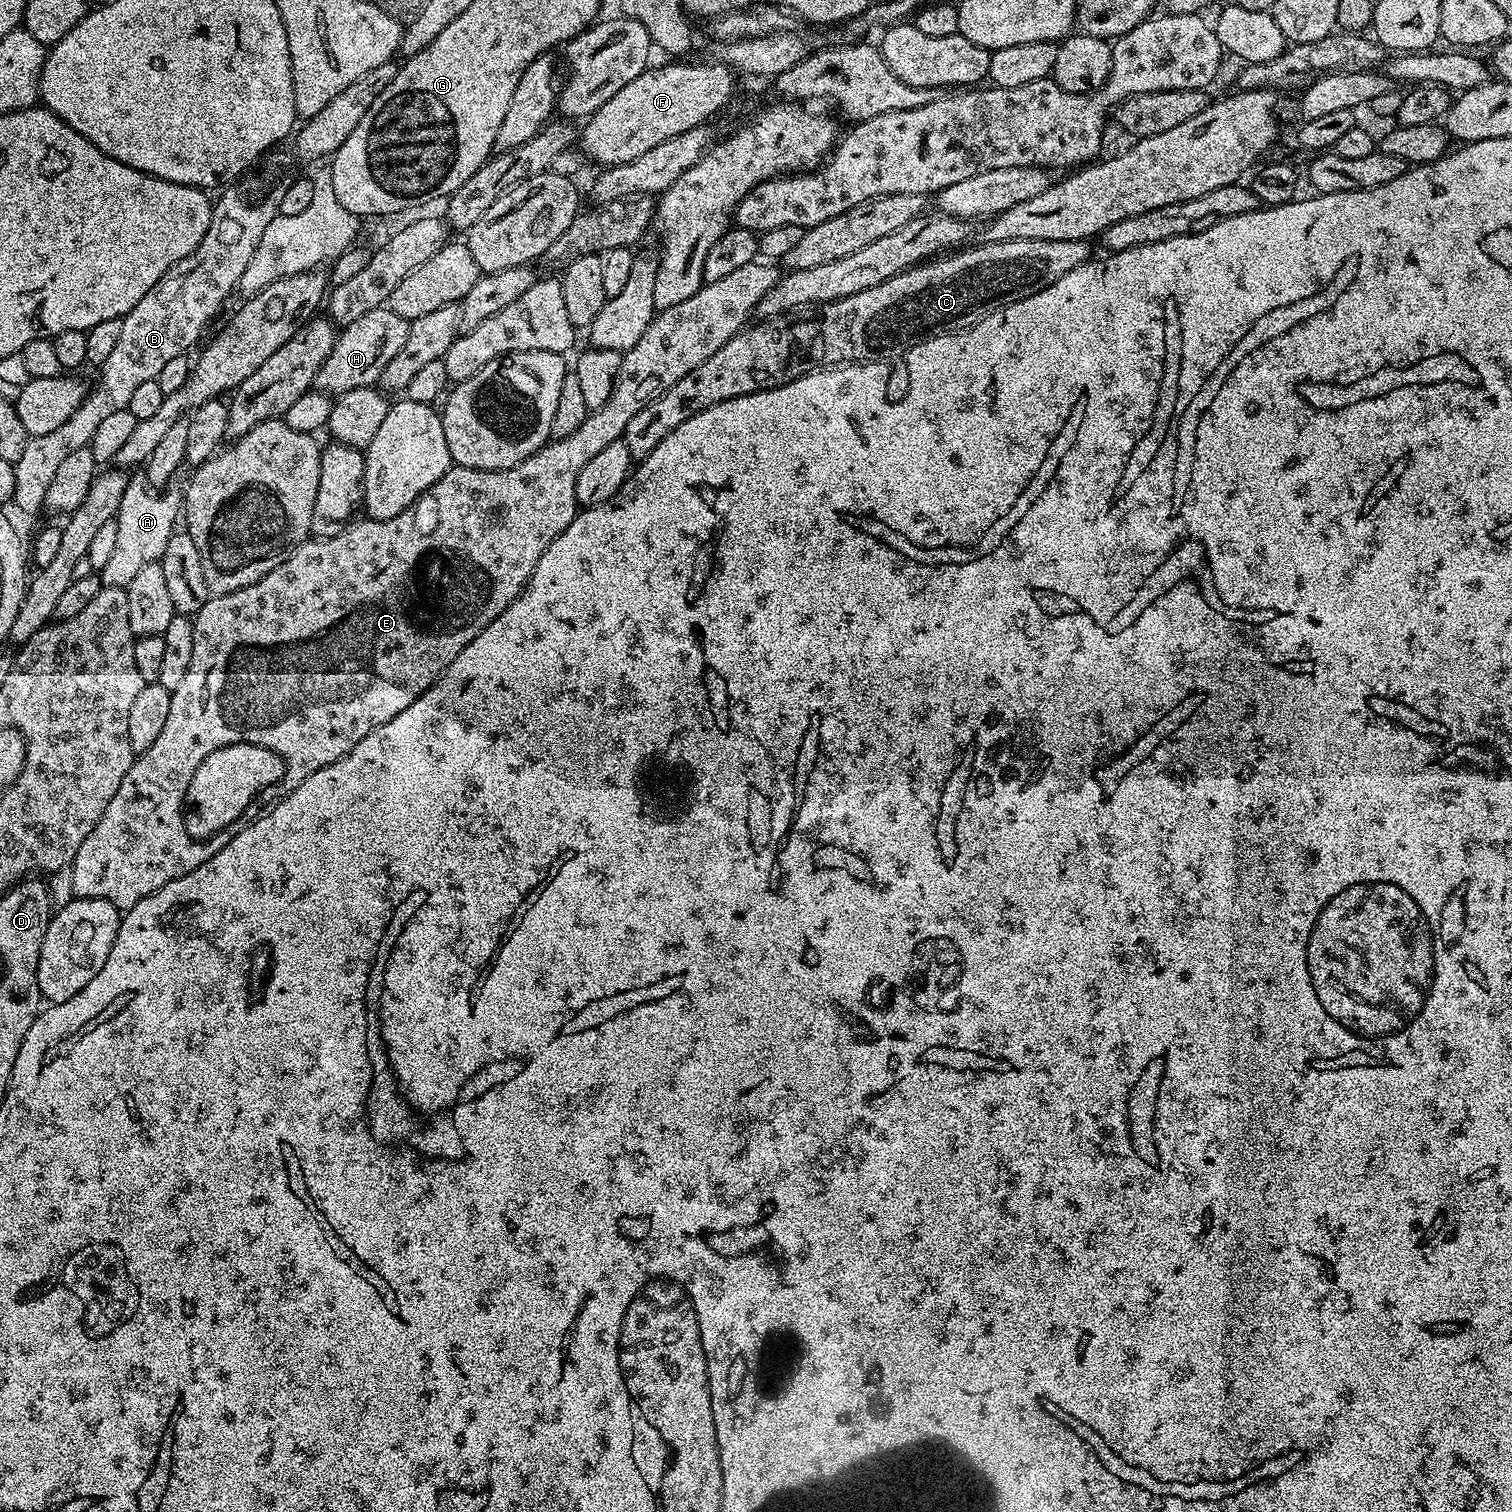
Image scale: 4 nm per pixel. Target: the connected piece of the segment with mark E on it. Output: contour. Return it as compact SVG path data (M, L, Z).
M753 262L746 266L738 266L738 270L726 274L726 278L722 278L718 282L705 283L693 296L686 298L686 302L678 302L678 306L659 309L650 322L650 326L646 326L646 334L642 334L642 338L638 338L636 345L629 352L624 353L622 370L618 370L614 390L610 394L610 398L606 398L606 406L589 411L586 422L582 422L582 426L578 426L578 430L574 430L574 434L561 440L549 439L548 443L543 444L537 452L530 454L530 458L509 468L503 468L500 472L453 466L448 469L446 475L438 478L438 482L431 484L410 507L402 510L402 514L389 520L363 518L364 520L358 521L359 519L357 519L336 530L341 530L341 532L336 532L333 536L326 537L325 540L309 538L298 546L298 550L294 550L294 554L290 554L290 558L286 558L286 562L282 562L282 566L274 566L274 570L270 570L270 574L266 574L258 582L254 582L250 586L242 586L238 590L227 592L221 596L209 595L202 610L198 610L192 620L194 650L190 654L190 666L187 668L185 676L182 677L182 683L172 689L170 714L166 718L166 723L162 725L158 739L154 741L154 746L150 746L150 750L139 753L133 759L126 778L122 778L122 786L118 786L118 794L114 794L114 798L110 798L110 806L106 806L106 814L100 819L98 826L94 826L94 830L90 830L90 834L86 834L86 842L82 842L82 846L78 846L78 854L71 862L73 897L82 900L102 898L121 910L133 908L138 902L142 902L142 898L162 890L162 886L166 886L166 882L174 882L174 878L182 878L186 874L190 874L190 870L198 870L198 866L202 866L202 862L206 862L214 854L218 854L218 850L222 850L222 846L226 846L226 842L230 842L230 838L234 835L231 827L214 833L208 840L195 840L187 833L184 821L185 800L187 790L190 789L191 778L194 777L198 766L201 766L212 751L234 743L254 743L258 746L268 747L287 763L286 784L289 789L294 789L302 782L306 782L306 778L310 778L310 774L314 774L318 770L338 762L338 758L350 754L350 750L354 750L354 746L358 746L358 742L362 742L362 738L366 738L366 734L370 734L370 730L378 730L378 726L390 722L390 718L398 718L398 714L402 714L402 710L406 710L406 706L410 706L410 702L418 699L447 670L450 662L454 662L454 658L458 658L458 654L462 654L462 650L466 650L466 646L470 646L470 642L474 642L474 638L478 638L478 634L482 634L482 630L486 630L486 626L490 626L490 622L494 622L498 618L498 614L502 614L502 610L509 608L524 591L525 584L532 577L534 566L538 566L538 558L542 558L542 554L546 554L550 542L554 542L554 538L558 538L558 534L562 534L562 530L566 530L566 526L570 526L570 522L577 514L578 505L574 494L574 482L578 482L578 470L582 470L582 466L586 466L586 462L590 462L590 458L594 458L594 454L598 454L604 447L610 446L610 442L621 439L630 418L634 418L634 414L638 414L638 410L642 410L642 406L650 406L650 402L654 402L654 398L658 398L666 390L670 390L670 386L674 386L674 382L678 382L678 378L686 378L686 374L690 374L690 370L694 370L694 366L702 366L702 362L706 362L706 358L710 358L710 354L722 350L722 346L726 346L726 342L730 338L734 338L737 332L749 323L748 315L759 309L762 298L781 280L781 277L781 269L775 263Z

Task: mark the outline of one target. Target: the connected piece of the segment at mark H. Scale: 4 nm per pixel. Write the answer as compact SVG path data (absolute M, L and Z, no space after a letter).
M387 306L370 310L370 314L362 314L354 322L343 325L339 329L334 350L316 375L315 387L321 392L339 394L346 390L371 388L379 381L382 370L386 370L390 358L406 346L409 321L402 319Z

